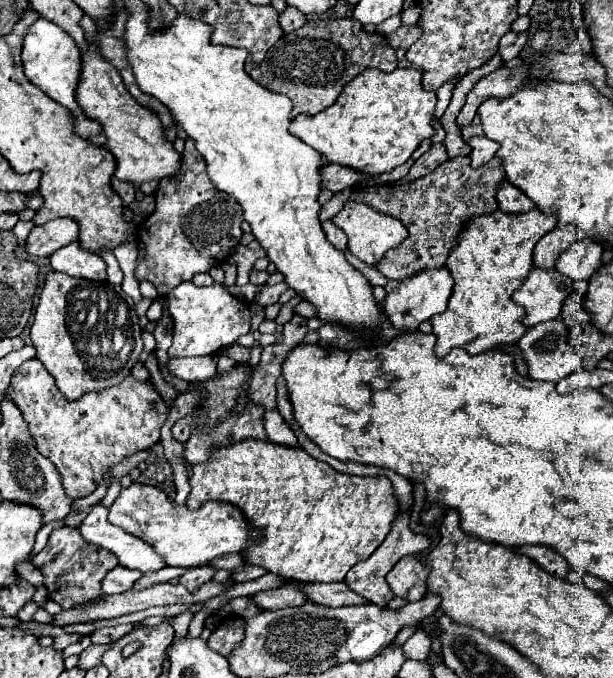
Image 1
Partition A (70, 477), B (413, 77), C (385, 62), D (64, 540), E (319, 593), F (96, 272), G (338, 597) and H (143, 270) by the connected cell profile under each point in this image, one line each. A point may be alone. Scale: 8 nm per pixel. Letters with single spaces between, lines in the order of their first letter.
A
B
C
D
E G
F
H

